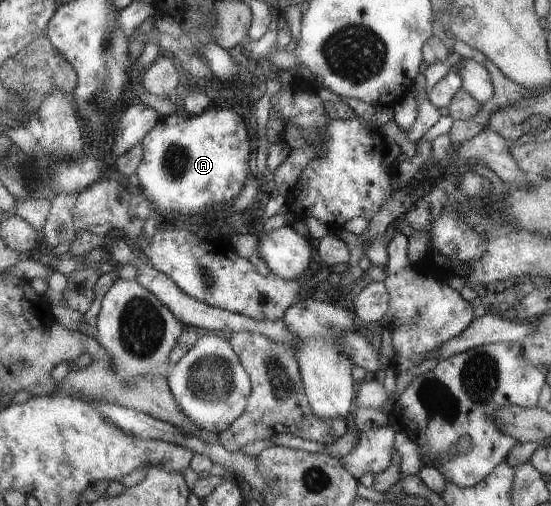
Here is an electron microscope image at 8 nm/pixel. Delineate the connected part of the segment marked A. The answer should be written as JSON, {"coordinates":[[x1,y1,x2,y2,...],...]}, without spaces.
{"coordinates":[[208,107,200,114,172,113,143,138,145,155,137,170,140,189,154,210,194,216,236,198,249,176,250,142,243,119,230,109]]}

